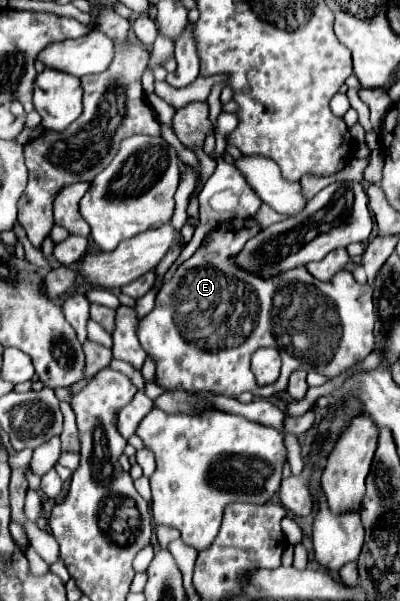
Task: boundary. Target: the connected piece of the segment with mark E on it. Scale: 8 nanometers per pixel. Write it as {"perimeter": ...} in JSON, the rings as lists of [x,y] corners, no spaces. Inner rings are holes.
{"perimeter":[[[252,218],[222,222],[218,230],[212,230],[206,236],[206,244],[202,244],[196,254],[176,270],[172,282],[162,286],[156,296],[156,308],[148,316],[140,318],[140,344],[156,360],[156,378],[164,388],[216,392],[232,398],[242,392],[252,392],[256,398],[268,398],[272,394],[284,392],[290,372],[298,368],[306,372],[318,370],[332,380],[372,352],[372,330],[376,324],[372,288],[368,284],[358,284],[348,270],[338,272],[330,284],[314,280],[306,268],[282,272],[274,280],[262,280],[242,272],[236,264],[232,264],[232,256],[240,252],[244,242],[258,234],[258,230],[260,226]],[[262,346],[274,346],[282,356],[282,374],[274,384],[268,386],[258,386],[250,370],[250,356]]]}

